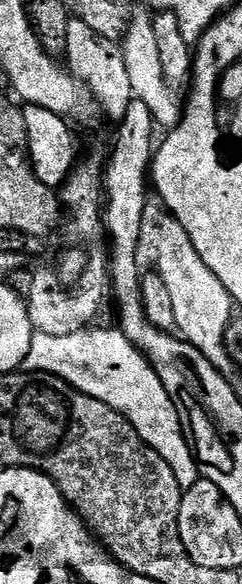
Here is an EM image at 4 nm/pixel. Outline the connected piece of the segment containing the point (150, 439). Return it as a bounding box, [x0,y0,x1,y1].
[23,326,199,490]

